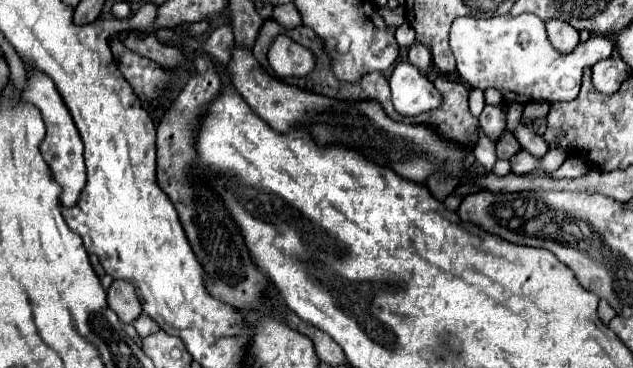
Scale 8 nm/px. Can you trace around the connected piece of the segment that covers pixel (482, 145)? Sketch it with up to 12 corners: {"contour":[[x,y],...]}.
{"contour":[[479,128],[473,154],[490,174],[497,160],[496,144]]}

